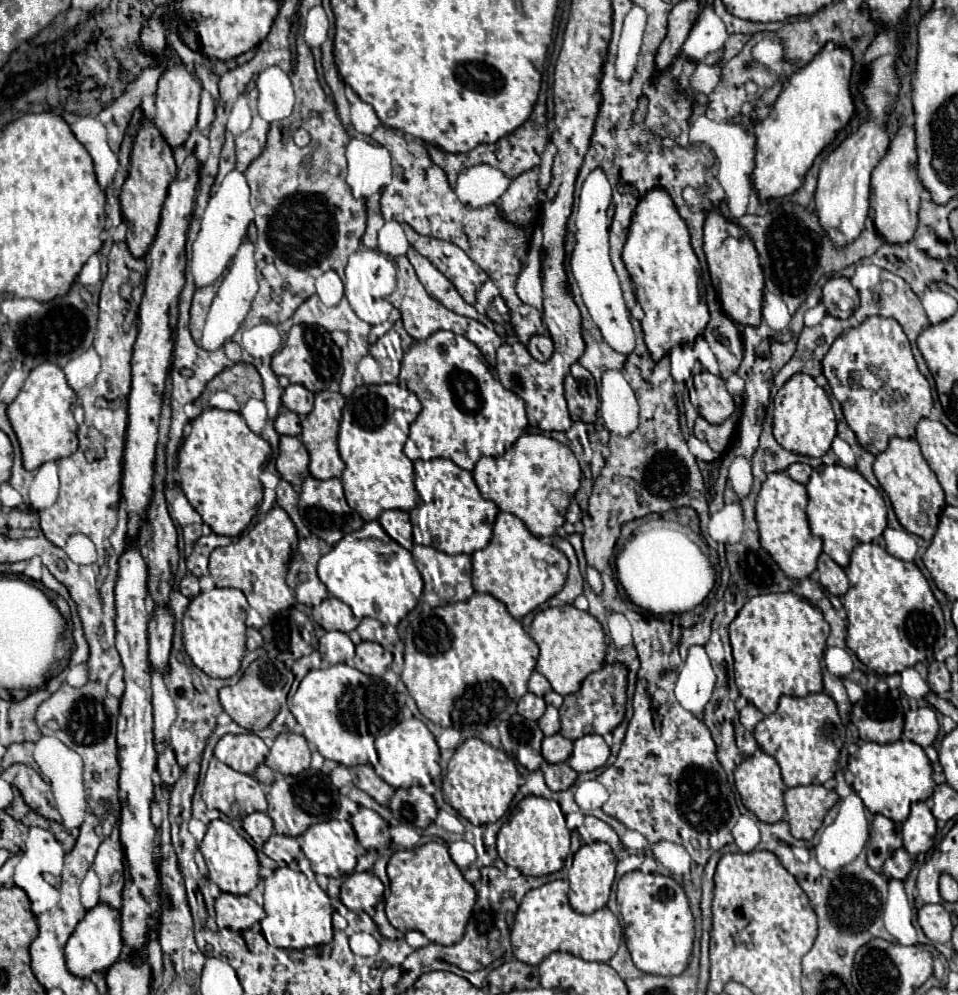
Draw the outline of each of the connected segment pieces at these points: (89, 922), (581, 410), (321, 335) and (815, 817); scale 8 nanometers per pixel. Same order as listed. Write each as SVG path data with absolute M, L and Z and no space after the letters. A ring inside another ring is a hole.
M97 904L91 908L85 918L77 924L65 946L65 962L67 970L77 978L91 978L97 972L107 972L121 956L123 940L121 940L121 914L107 904Z
M579 362L571 366L569 376L565 378L565 398L569 404L569 412L573 420L595 422L599 410L599 394L593 374L585 370Z
M299 324L287 332L285 346L273 356L271 368L279 378L281 376L289 378L291 384L301 384L311 392L321 392L341 380L341 374L343 374L341 350L337 348L337 344L331 340L329 332L323 326L309 324L309 338L307 338L307 326ZM307 344L309 344L309 350L307 350Z
M819 784L787 788L785 808L791 834L795 838L811 840L815 832L821 828L825 814L837 800L837 792L827 790L825 786Z

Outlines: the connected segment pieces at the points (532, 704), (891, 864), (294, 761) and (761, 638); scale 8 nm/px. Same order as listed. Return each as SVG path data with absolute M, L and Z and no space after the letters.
M527 692L521 700L519 700L519 706L517 706L517 712L523 716L523 718L529 718L529 720L539 720L543 714L545 714L545 700Z
M899 848L893 852L893 856L889 860L885 860L881 872L891 880L891 878L897 878L897 880L905 880L907 874L911 872L911 856Z
M279 734L265 758L265 764L281 774L301 774L311 764L309 742L301 734Z
M793 592L761 594L747 600L729 624L735 684L739 694L769 716L775 712L783 694L807 696L813 692L823 692L821 658L827 636L829 624L825 622L821 610Z

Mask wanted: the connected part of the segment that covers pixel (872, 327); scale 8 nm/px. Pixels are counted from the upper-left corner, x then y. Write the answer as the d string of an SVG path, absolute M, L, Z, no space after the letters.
M869 316L857 328L841 334L825 354L821 366L833 396L843 406L849 428L855 432L859 444L875 456L885 452L889 440L895 436L915 438L917 422L931 414L931 386L919 372L909 340L893 318Z

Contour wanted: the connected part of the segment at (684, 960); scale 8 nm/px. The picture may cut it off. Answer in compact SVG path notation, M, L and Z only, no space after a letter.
M635 870L619 880L617 902L625 922L625 942L635 966L647 974L681 974L689 964L695 936L695 920L683 888L669 876Z

